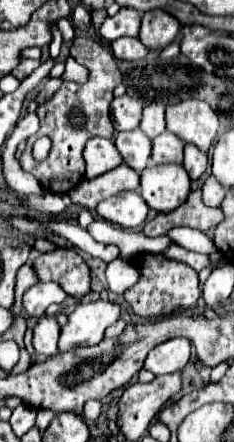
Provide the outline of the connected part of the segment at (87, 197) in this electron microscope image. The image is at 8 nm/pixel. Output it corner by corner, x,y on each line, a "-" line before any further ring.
122,163
104,175
98,175
94,179
82,179
68,195
74,205
94,211
96,205
108,197
114,197
122,191
136,191
138,183
140,175

